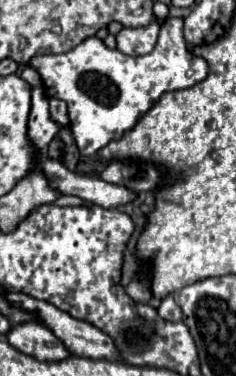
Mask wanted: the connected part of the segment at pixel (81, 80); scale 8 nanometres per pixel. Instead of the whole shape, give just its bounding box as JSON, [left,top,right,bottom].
[30,17,210,157]

